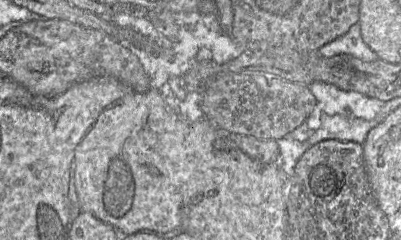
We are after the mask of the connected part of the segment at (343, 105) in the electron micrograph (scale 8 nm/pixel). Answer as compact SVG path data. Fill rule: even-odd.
M312 82L308 89L317 100L317 107L327 115L342 115L348 118L374 120L385 101L355 91L341 90L335 85Z

